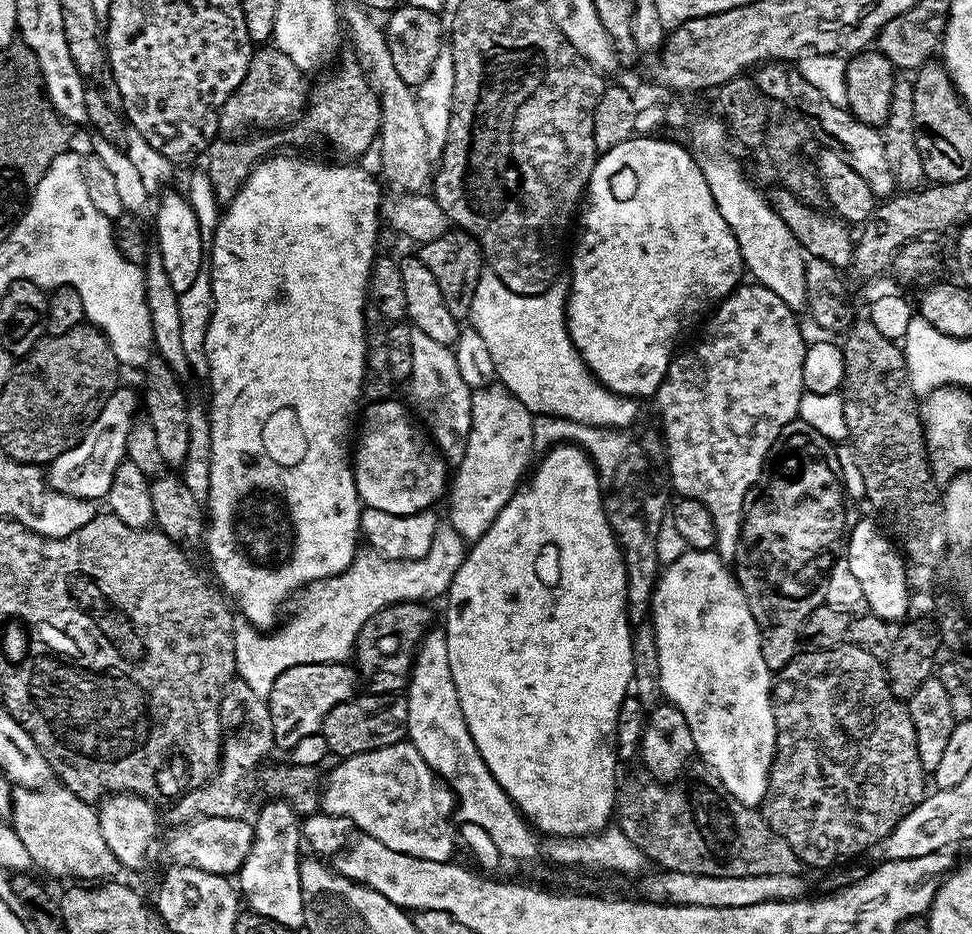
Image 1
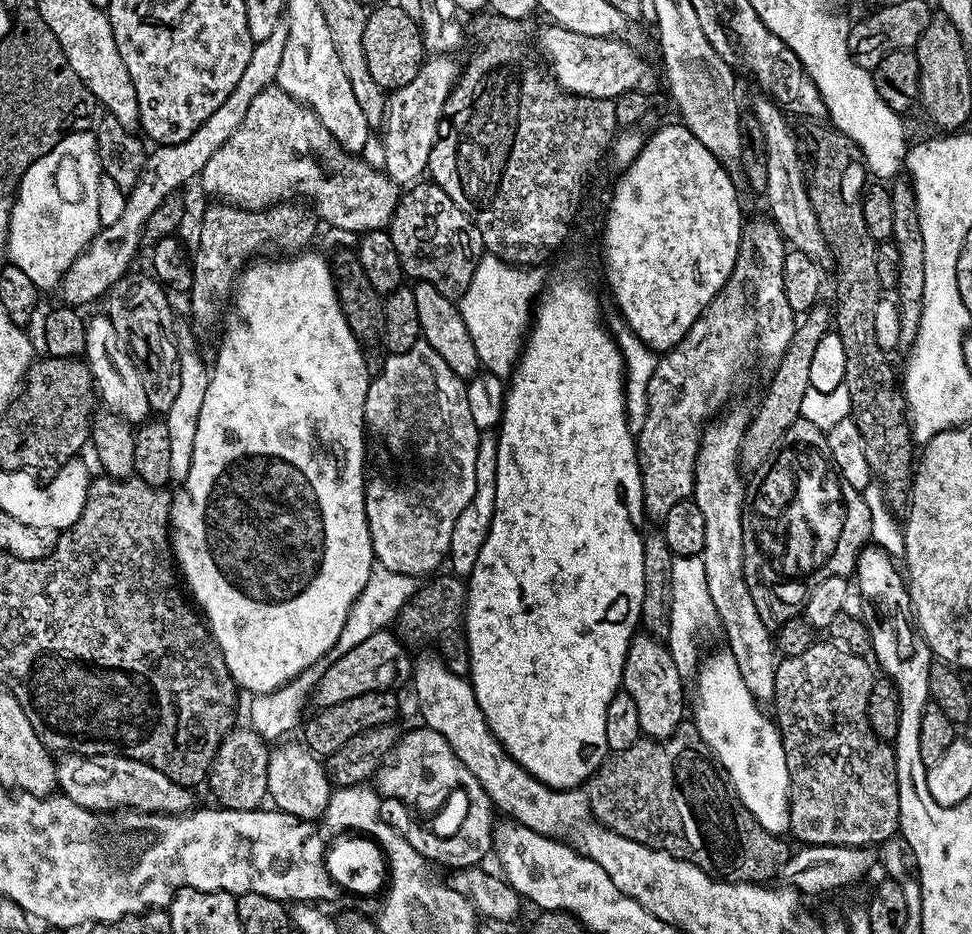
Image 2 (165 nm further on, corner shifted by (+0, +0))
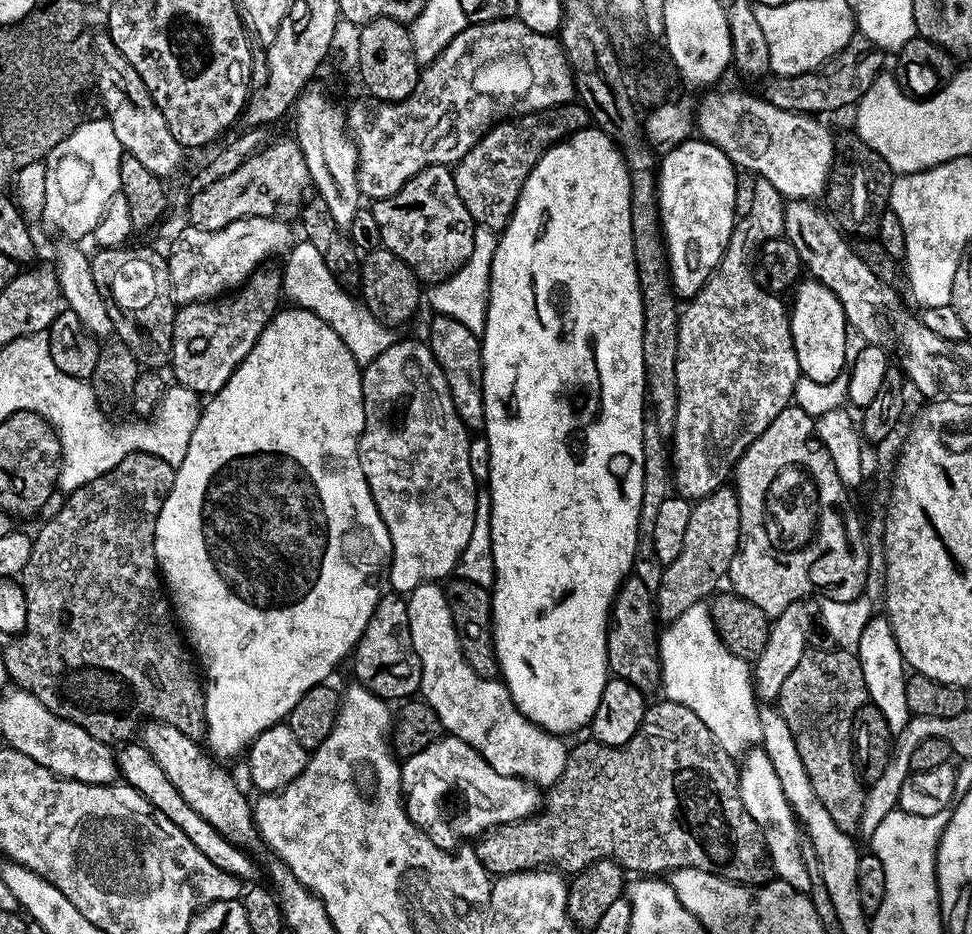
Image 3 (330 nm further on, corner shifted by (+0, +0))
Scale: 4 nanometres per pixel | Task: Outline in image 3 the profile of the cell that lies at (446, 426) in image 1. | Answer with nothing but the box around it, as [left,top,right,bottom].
[360,339,478,594]

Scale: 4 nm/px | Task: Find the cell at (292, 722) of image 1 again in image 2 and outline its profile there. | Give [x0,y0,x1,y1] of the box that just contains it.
[311,630,414,709]

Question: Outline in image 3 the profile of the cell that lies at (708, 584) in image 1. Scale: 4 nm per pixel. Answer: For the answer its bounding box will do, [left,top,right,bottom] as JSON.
[738,749,810,893]

